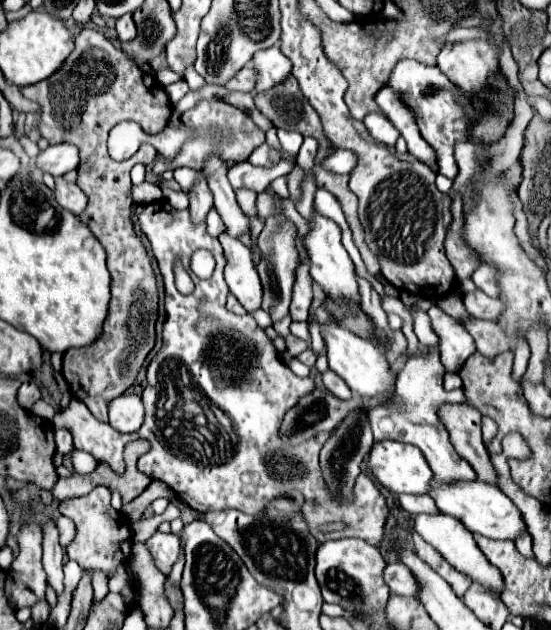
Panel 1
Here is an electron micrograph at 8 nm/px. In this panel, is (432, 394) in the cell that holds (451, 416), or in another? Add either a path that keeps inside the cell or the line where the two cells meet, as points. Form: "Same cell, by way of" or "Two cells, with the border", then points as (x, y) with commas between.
Two cells, with the border (465, 403), (444, 404), (438, 408), (438, 418), (446, 427), (446, 430), (448, 430), (452, 446), (460, 455)

